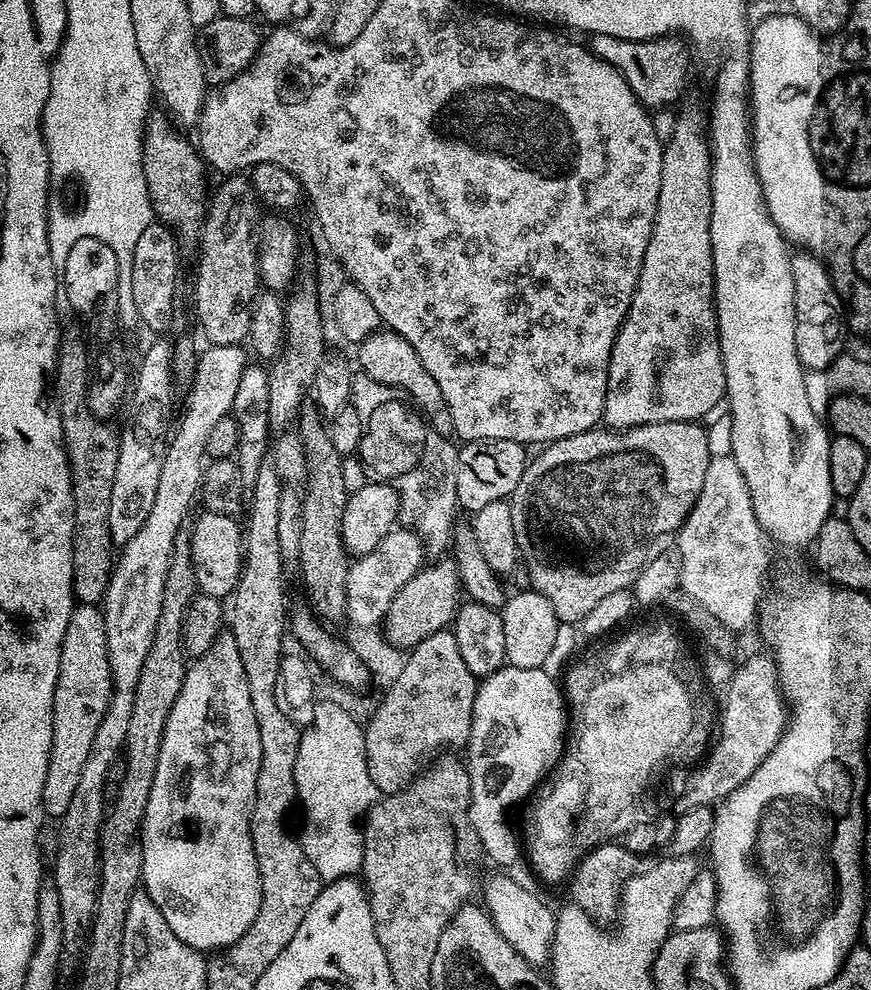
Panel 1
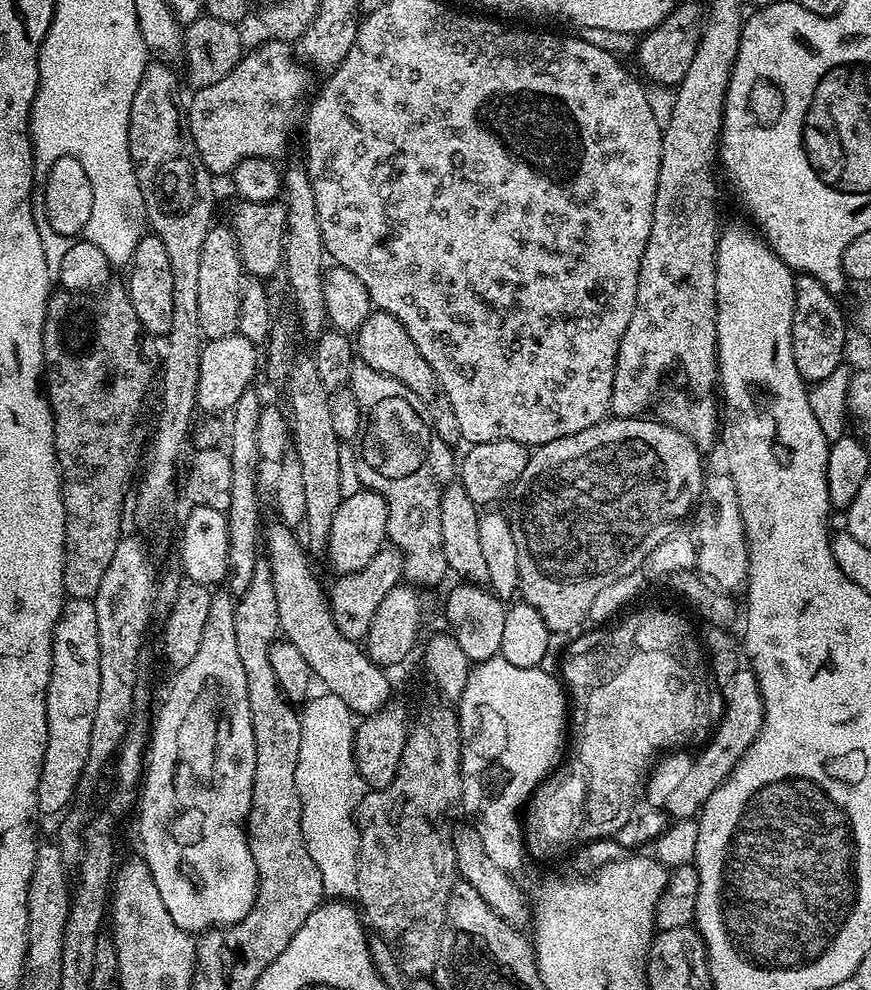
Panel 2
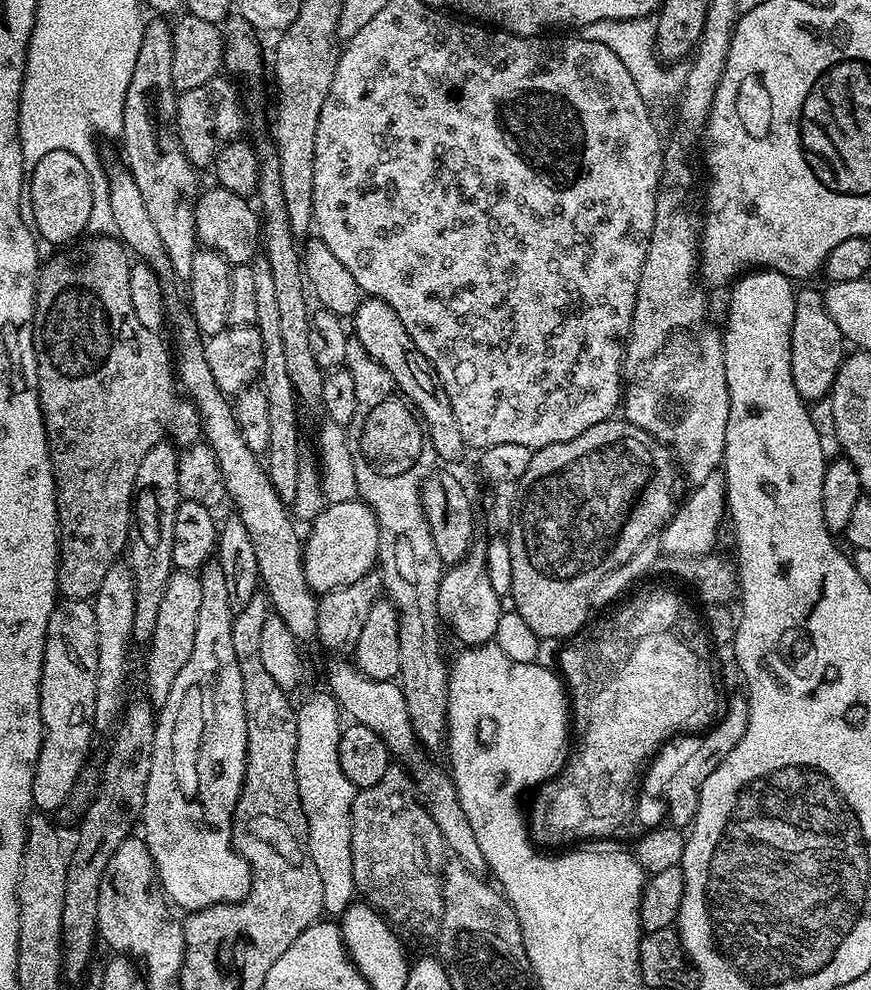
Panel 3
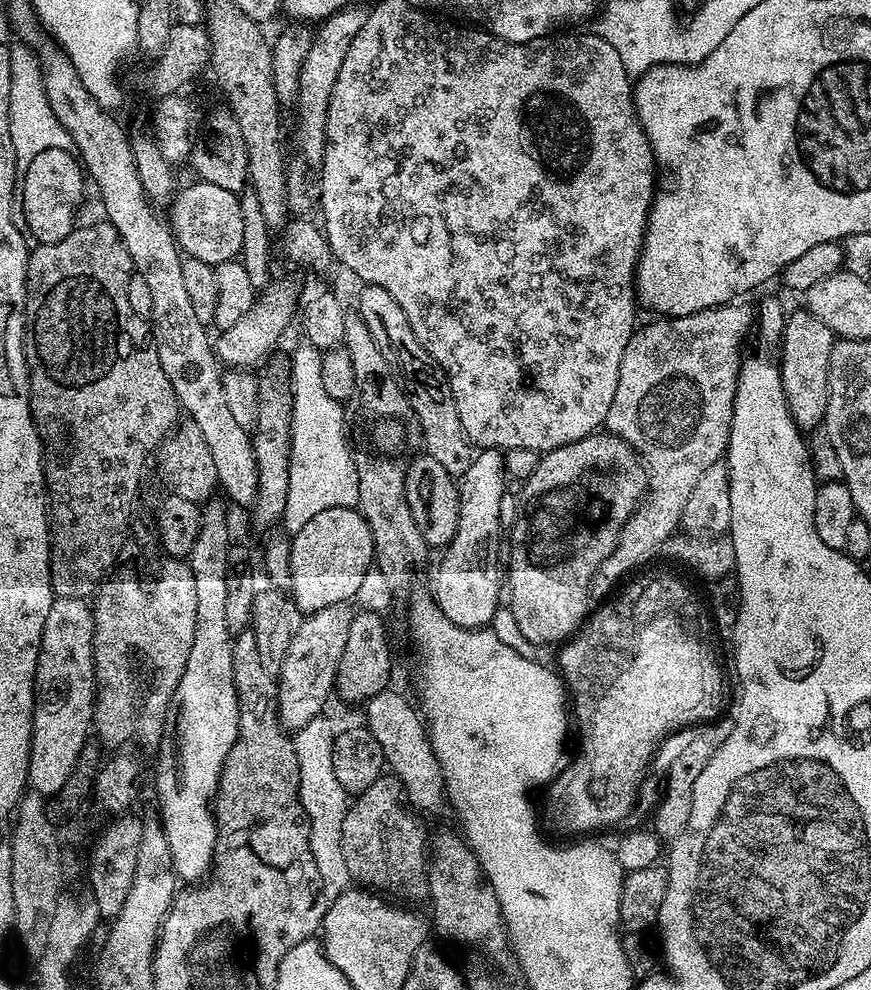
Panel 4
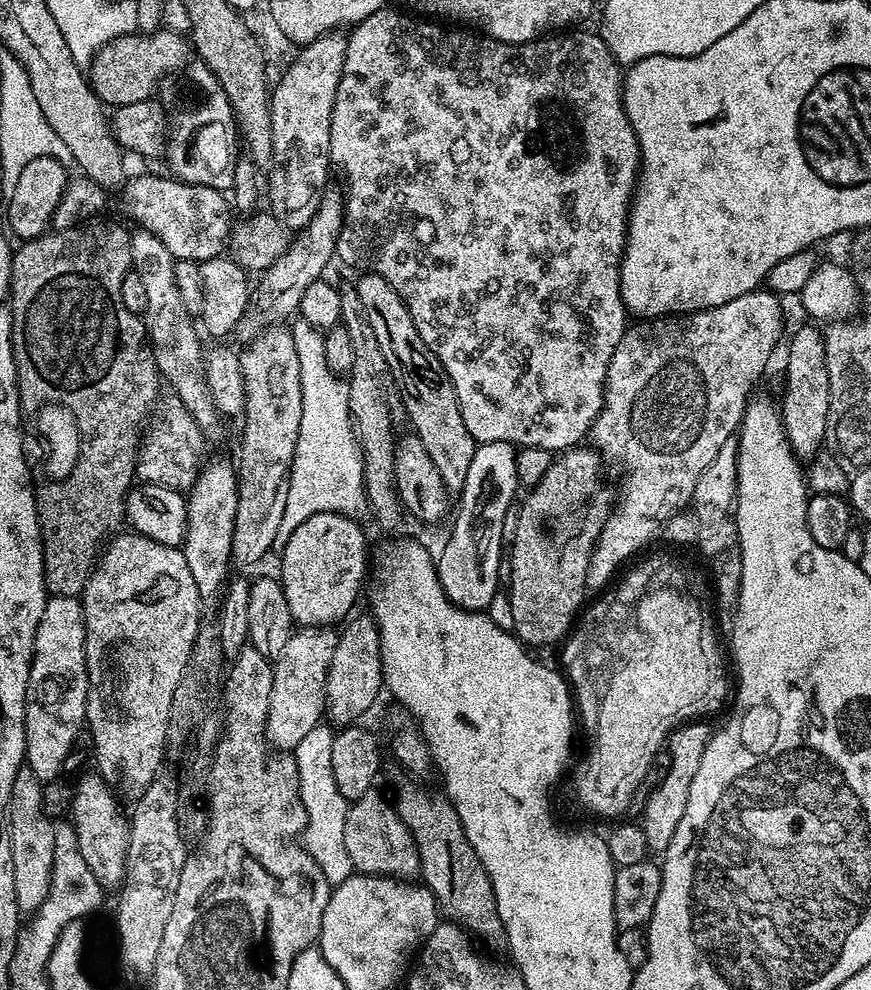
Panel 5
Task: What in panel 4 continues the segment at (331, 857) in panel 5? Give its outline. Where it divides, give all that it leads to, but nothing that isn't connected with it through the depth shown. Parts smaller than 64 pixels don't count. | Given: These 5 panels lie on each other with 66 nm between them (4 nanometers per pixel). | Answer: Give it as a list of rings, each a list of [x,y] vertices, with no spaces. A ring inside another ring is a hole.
[[[318,715],[306,726],[295,731],[295,753],[299,764],[299,796],[311,827],[310,846],[315,866],[322,876],[323,894],[329,900],[338,897],[352,882],[342,853],[342,823],[348,812],[348,793],[335,777],[333,768],[333,742],[335,727],[325,715]]]

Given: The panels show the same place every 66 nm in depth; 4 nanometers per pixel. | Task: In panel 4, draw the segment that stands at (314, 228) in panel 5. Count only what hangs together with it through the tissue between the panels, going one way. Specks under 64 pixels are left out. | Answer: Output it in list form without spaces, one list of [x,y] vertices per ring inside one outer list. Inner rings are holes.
[[[273,279],[259,293],[250,310],[246,310],[246,315],[238,322],[234,322],[234,326],[223,329],[219,333],[220,337],[215,337],[216,359],[221,365],[232,370],[252,370],[255,369],[255,364],[263,365],[273,355],[272,347],[279,342],[280,335],[287,330],[288,323],[291,322],[295,312],[297,315],[295,286],[288,280]]]

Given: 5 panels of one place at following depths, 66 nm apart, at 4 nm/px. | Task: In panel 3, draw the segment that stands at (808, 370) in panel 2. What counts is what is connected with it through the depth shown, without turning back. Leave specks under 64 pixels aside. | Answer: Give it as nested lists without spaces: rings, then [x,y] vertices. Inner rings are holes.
[[[800,288],[796,294],[796,305],[794,306],[794,326],[790,326],[790,374],[794,378],[794,390],[806,402],[817,402],[825,399],[831,393],[832,383],[836,381],[836,375],[840,369],[841,362],[846,355],[846,341],[842,330],[834,323],[834,318],[824,305],[824,297],[819,291],[812,288]]]

